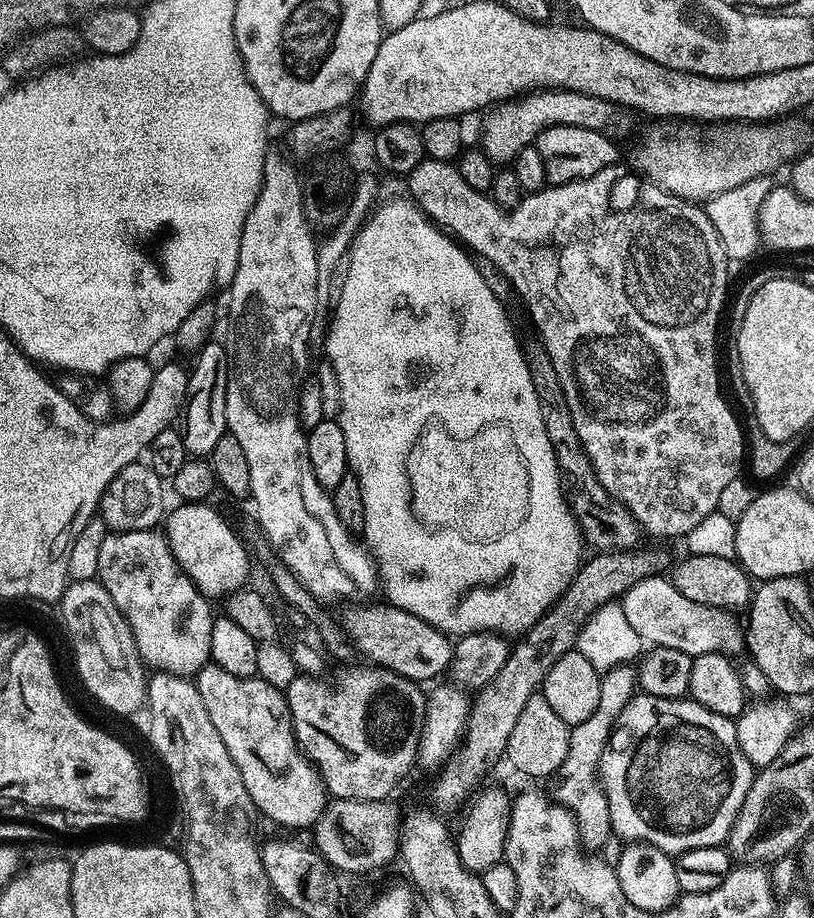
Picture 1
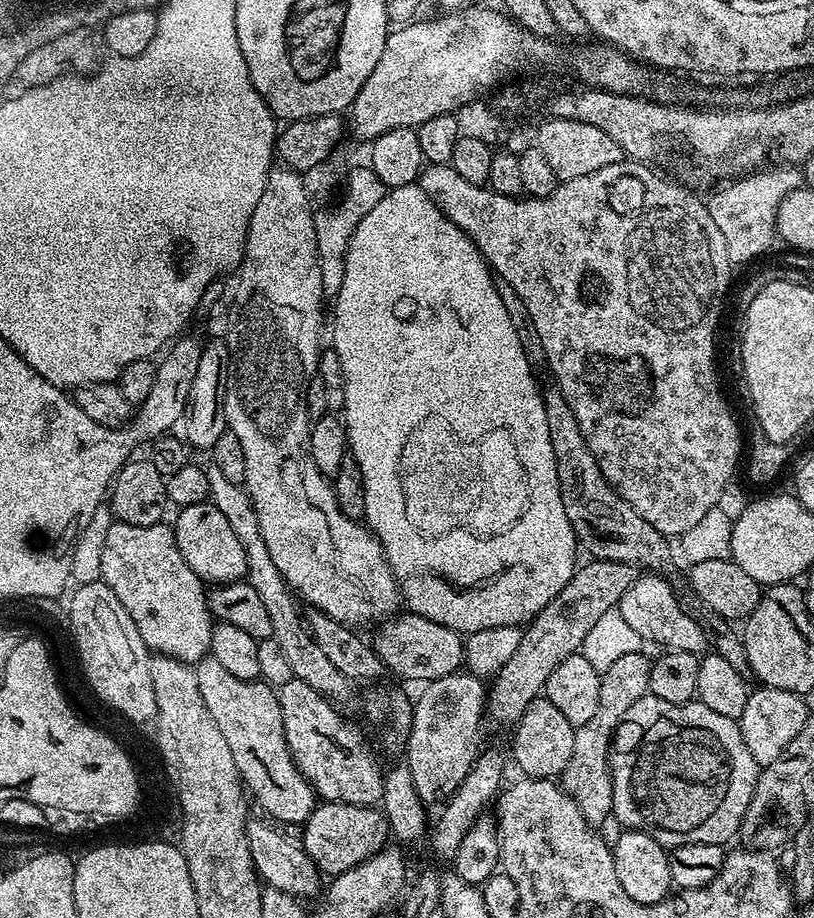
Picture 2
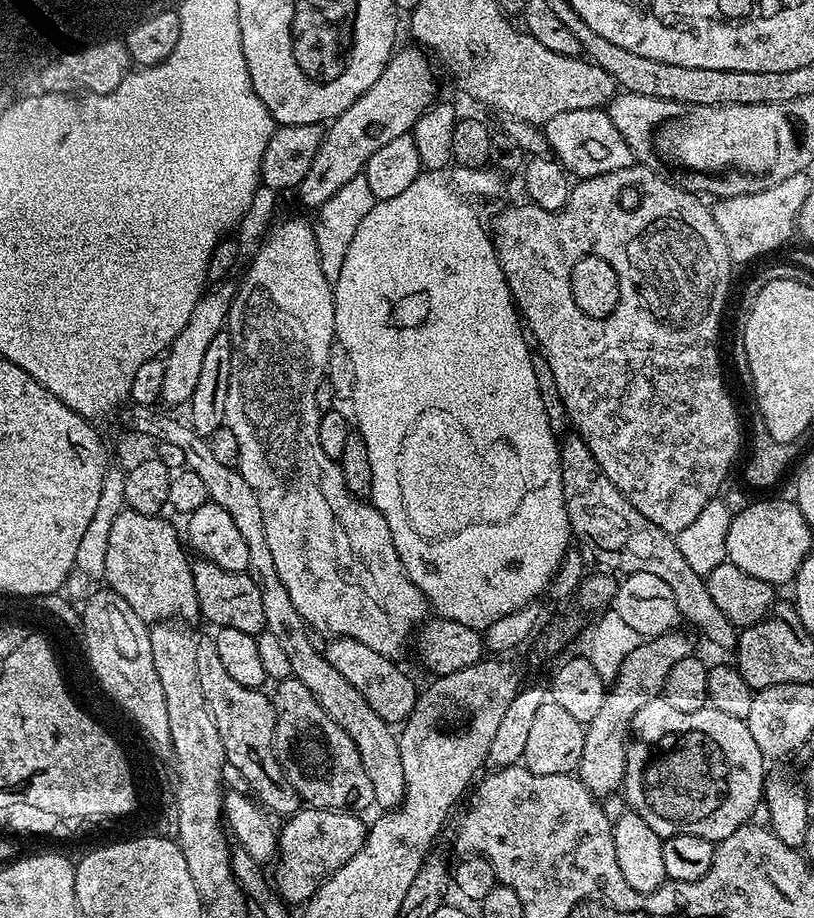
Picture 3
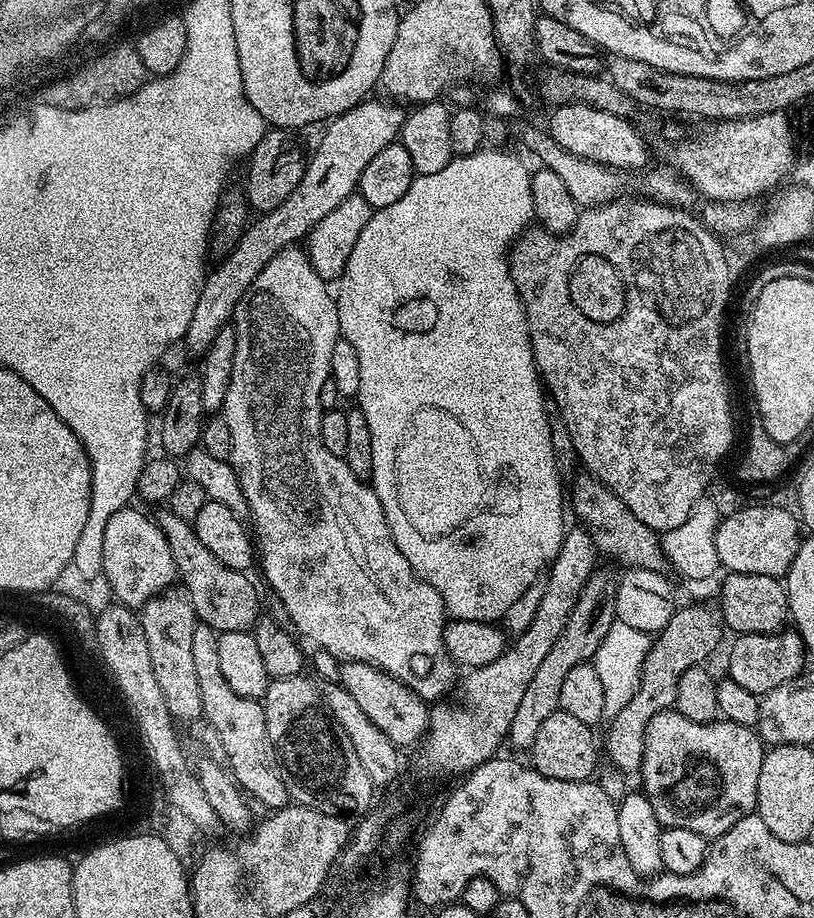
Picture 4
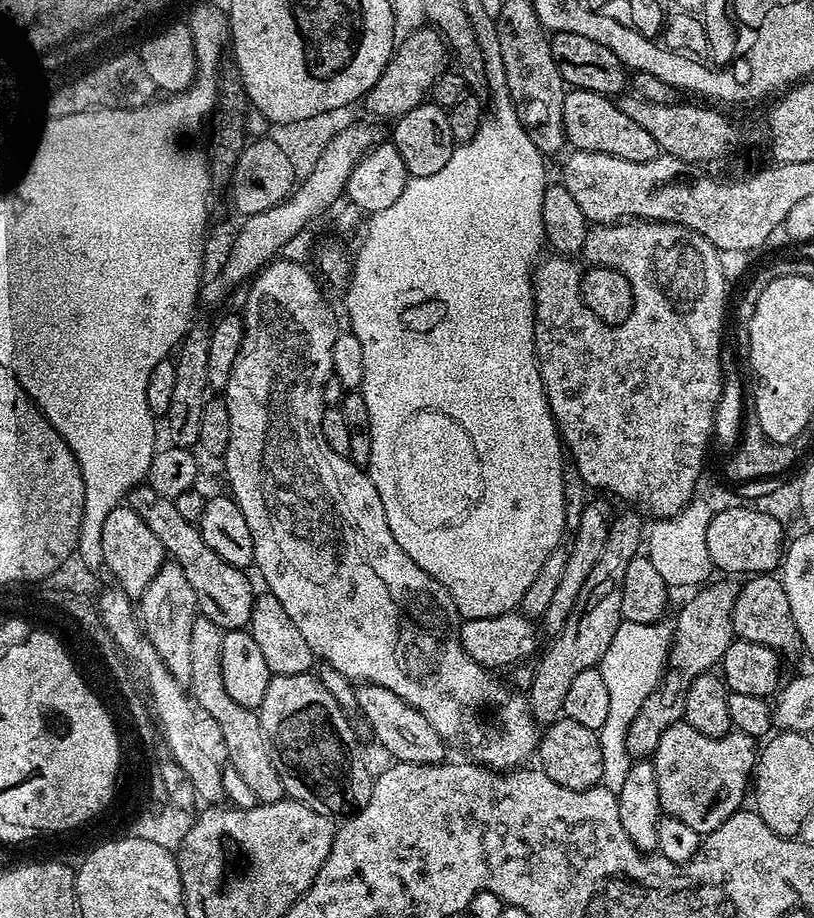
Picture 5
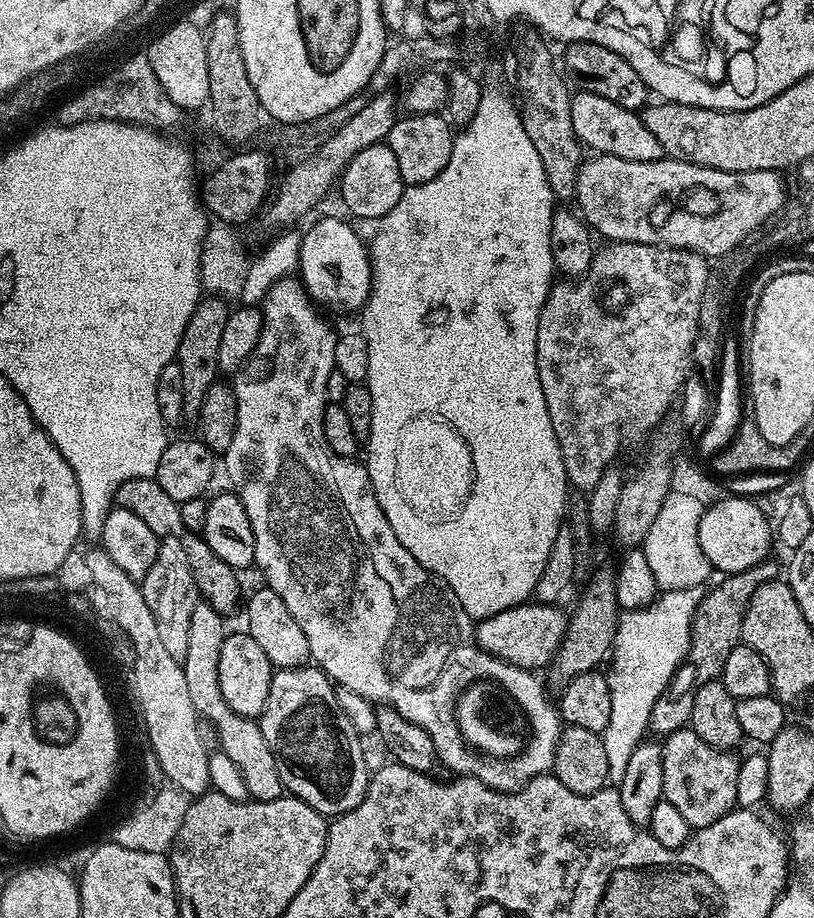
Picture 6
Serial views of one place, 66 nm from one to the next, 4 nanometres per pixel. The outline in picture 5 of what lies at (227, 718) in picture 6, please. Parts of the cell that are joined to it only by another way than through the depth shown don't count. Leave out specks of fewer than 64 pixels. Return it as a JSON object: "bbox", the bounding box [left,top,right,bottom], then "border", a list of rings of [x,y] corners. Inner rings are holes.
{"bbox":[187,615,286,804],"border":[[[197,615],[190,633],[190,678],[187,687],[198,707],[206,710],[206,714],[210,714],[214,722],[218,722],[222,748],[224,744],[233,770],[240,775],[241,782],[256,795],[255,799],[265,804],[285,799],[286,793],[276,769],[276,761],[272,758],[272,750],[260,725],[259,715],[253,709],[238,706],[238,702],[234,702],[234,698],[226,694],[226,686],[222,686],[218,649],[222,646],[224,634],[225,629],[214,626],[210,618]]]}

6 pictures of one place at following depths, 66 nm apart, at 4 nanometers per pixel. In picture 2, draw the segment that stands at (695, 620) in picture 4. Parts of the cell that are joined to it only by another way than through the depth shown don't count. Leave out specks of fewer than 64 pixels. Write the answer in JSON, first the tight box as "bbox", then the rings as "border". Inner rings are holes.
{"bbox":[573,651,652,794],"border":[[[643,651],[622,654],[618,662],[610,662],[608,668],[600,672],[600,689],[598,690],[598,710],[590,722],[576,728],[574,738],[575,754],[573,761],[590,774],[594,772],[594,788],[604,794],[611,793],[612,771],[608,769],[608,753],[612,750],[612,736],[616,727],[622,722],[626,710],[638,702],[648,692],[648,675],[652,669],[652,660],[644,657]]]}

